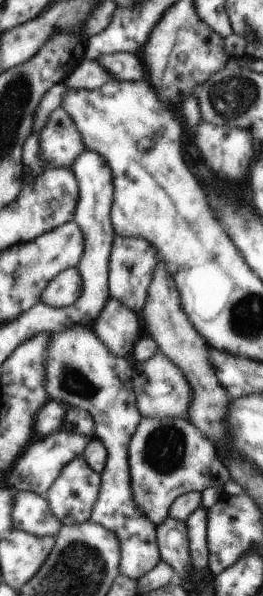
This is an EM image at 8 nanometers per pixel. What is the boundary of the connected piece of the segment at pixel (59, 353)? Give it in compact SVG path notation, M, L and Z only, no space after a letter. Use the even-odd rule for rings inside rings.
M73 326L51 335L53 339L50 339L48 356L45 361L48 397L63 402L67 407L73 406L82 410L85 409L85 411L93 415L93 421L95 421L93 435L95 435L95 439L99 440L106 447L108 453L105 469L100 473L100 494L95 502L90 520L102 525L117 536L121 550L120 574L138 580L143 575L148 574L161 561L161 557L156 538L156 525L140 510L139 506L136 506L132 492L131 474L129 473L129 444L142 418L135 403L133 381L131 381L131 365L129 365L129 361L113 355L93 335L91 329Z

